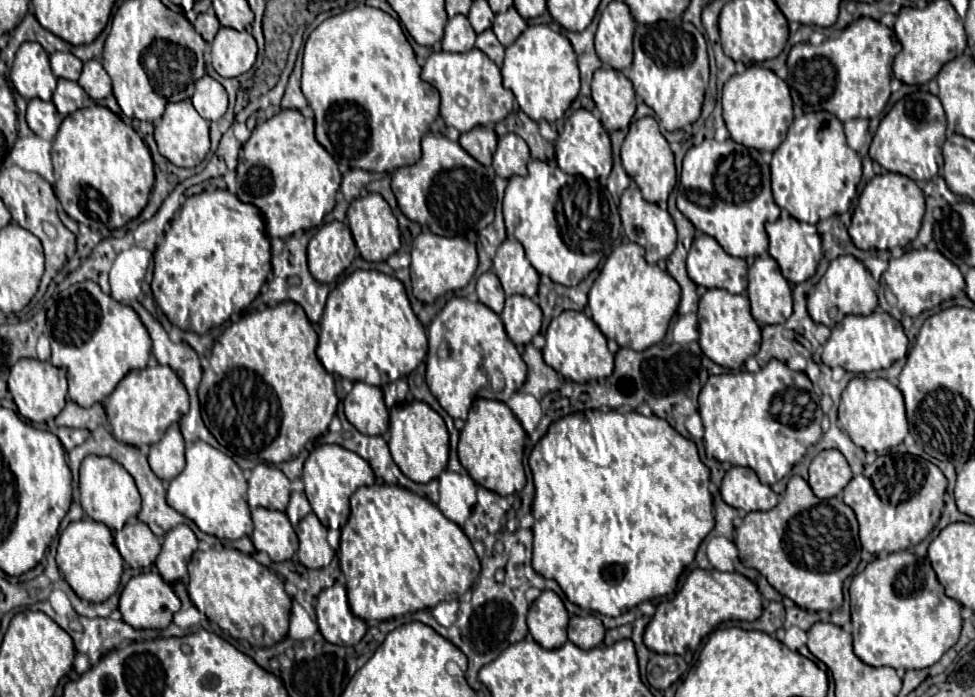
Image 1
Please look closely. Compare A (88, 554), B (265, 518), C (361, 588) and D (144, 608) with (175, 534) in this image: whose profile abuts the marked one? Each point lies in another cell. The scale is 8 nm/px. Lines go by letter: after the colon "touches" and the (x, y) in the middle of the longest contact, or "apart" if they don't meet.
A: apart
B: apart
C: apart
D: touches (163, 579)

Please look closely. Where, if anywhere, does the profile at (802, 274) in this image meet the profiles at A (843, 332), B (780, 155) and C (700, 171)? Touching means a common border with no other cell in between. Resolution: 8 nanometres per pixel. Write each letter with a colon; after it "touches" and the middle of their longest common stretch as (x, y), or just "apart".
A: apart
B: touches (796, 218)
C: touches (767, 233)

